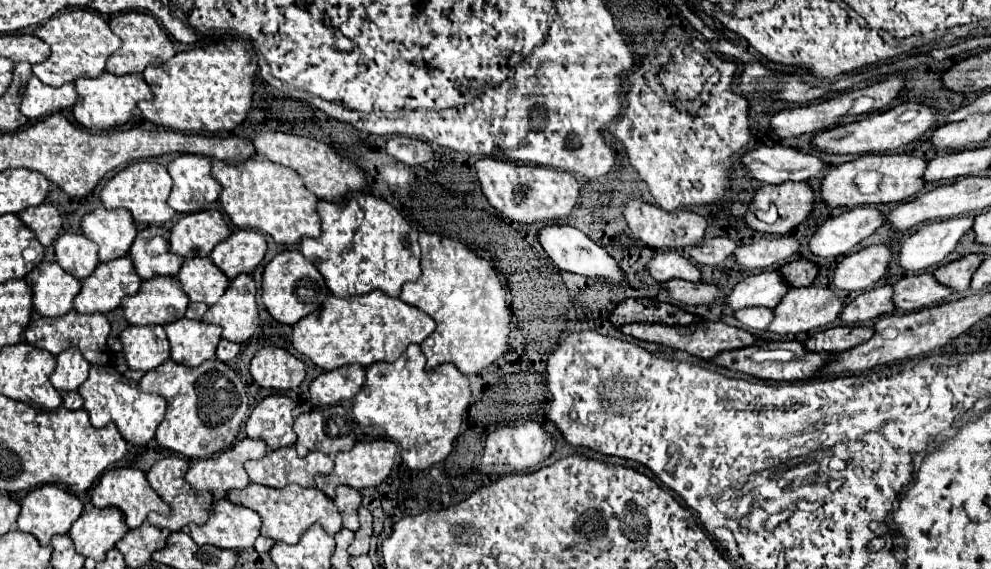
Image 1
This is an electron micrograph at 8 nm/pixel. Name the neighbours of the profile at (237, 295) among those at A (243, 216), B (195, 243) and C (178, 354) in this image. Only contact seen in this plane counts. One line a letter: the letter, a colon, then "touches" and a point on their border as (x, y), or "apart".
A: apart
B: apart
C: touches (214, 324)

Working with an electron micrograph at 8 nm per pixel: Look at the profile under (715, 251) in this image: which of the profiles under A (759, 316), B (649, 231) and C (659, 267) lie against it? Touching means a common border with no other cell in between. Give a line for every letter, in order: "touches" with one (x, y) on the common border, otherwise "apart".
A: apart
B: touches (695, 245)
C: touches (691, 259)

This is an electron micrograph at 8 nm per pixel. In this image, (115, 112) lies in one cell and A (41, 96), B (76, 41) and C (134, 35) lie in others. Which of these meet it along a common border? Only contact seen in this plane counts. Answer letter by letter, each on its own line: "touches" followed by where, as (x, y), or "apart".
A: touches (76, 93)
B: touches (88, 77)
C: touches (122, 74)

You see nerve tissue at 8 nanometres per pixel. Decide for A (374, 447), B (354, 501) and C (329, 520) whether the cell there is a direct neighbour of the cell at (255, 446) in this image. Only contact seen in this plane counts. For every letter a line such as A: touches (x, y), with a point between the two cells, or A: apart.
A: apart
B: apart
C: touches (235, 488)

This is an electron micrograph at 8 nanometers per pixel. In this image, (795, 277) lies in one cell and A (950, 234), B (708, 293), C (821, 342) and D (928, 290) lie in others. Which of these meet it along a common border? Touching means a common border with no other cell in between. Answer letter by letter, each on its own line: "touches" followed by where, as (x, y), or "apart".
A: apart
B: apart
C: apart
D: apart

